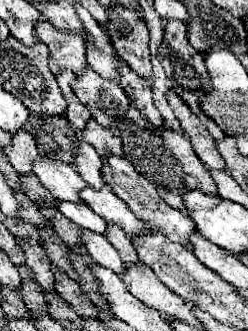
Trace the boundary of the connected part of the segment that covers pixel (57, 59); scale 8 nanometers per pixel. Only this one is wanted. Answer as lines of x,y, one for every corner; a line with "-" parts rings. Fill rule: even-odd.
38,21
36,37
48,45
48,65
56,75
60,69
70,69
72,73
82,73
86,67
86,45
84,37
72,31
58,31
48,21

